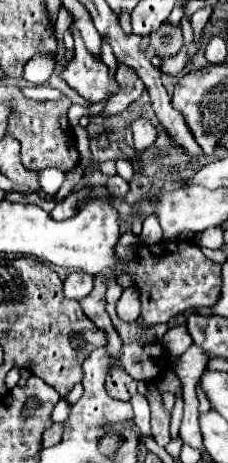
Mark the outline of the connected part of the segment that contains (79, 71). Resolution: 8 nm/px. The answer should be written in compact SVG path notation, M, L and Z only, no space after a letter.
M75 22L69 26L73 38L75 38L75 54L73 60L65 66L63 78L65 82L75 88L83 98L91 102L101 102L111 94L117 94L119 82L111 74L111 70L103 64L99 56L93 56L81 38L81 32L77 30Z

